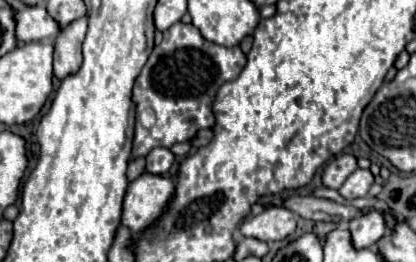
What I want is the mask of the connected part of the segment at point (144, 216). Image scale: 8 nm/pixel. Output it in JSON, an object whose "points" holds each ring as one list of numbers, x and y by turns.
{"points":[[143,172,127,186,121,224,131,232,141,232,143,228,147,228,147,224,151,224,151,220,155,220,155,216,159,216,159,212,163,212,173,192,175,182,171,176]]}

